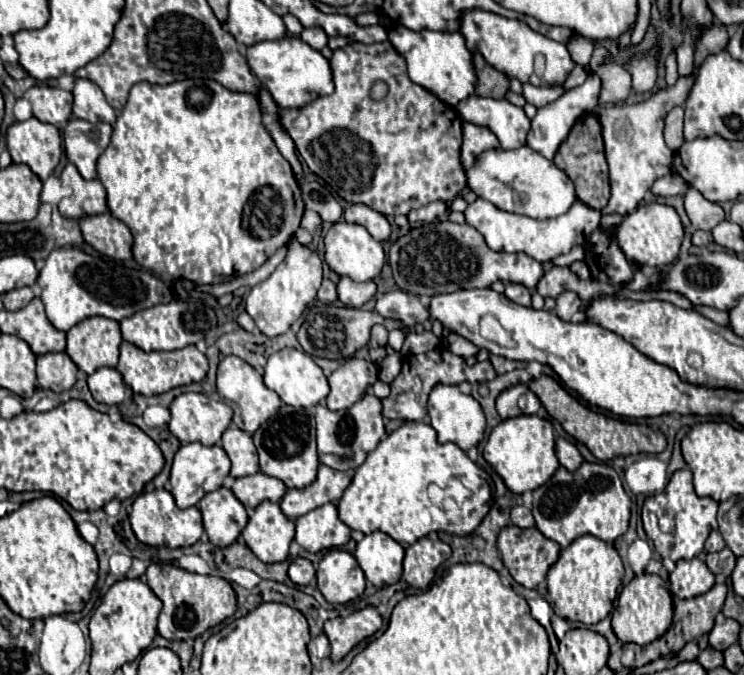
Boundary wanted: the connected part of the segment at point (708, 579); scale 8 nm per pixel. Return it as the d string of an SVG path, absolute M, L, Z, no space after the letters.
M693 557L689 561L681 559L677 561L677 569L671 573L669 583L675 597L691 599L709 591L715 585L715 575L699 557Z

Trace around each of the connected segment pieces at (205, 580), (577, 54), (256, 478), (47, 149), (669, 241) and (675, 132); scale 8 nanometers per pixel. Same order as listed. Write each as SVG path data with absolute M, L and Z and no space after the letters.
M151 563L145 575L147 585L163 601L163 609L159 613L159 635L169 641L195 639L237 611L235 591L223 577L189 573L173 563Z
M573 35L566 47L571 53L571 59L575 63L579 63L579 65L587 65L589 63L594 49L592 42L580 35Z
M255 473L249 477L239 477L235 479L231 491L235 493L235 497L247 507L247 509L255 509L259 503L273 501L279 503L287 491L285 483L281 483L275 477L269 477L265 473Z
M31 117L7 129L7 149L13 163L25 163L45 181L61 159L61 135L51 123Z
M649 203L625 217L625 221L615 231L615 239L629 263L665 267L673 263L679 253L679 247L683 241L683 223L673 207L661 205L661 203Z
M675 107L665 119L665 143L669 145L669 149L677 151L683 141L683 107Z

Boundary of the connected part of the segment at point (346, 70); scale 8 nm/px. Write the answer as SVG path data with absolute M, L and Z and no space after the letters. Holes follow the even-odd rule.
M389 41L365 45L349 43L333 51L331 57L335 93L319 97L303 109L281 109L281 123L295 141L295 147L307 167L319 175L331 189L335 189L349 203L363 203L371 209L395 217L429 205L433 201L451 203L467 189L465 169L459 159L463 119L457 109L437 99L433 93L415 85L407 75L405 59ZM383 79L389 85L389 95L383 101L373 101L369 89L373 81Z

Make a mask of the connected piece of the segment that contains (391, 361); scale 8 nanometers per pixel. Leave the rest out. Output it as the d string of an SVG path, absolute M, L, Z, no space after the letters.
M399 353L387 355L379 365L379 379L383 383L391 383L399 375L399 371L401 371L401 355Z

